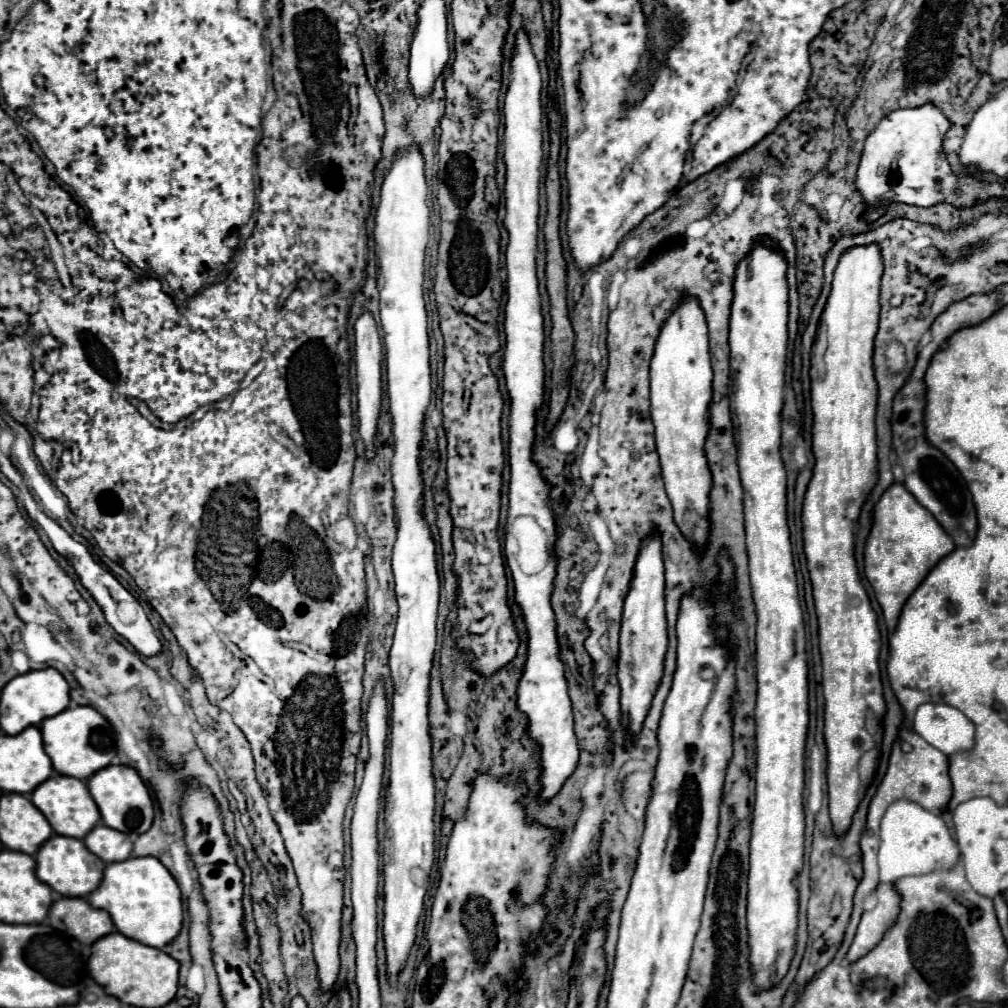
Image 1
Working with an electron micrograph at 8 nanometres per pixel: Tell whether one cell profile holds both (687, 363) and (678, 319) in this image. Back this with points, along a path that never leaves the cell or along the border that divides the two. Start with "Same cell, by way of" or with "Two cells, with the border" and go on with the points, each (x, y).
Same cell, by way of (673, 333)

